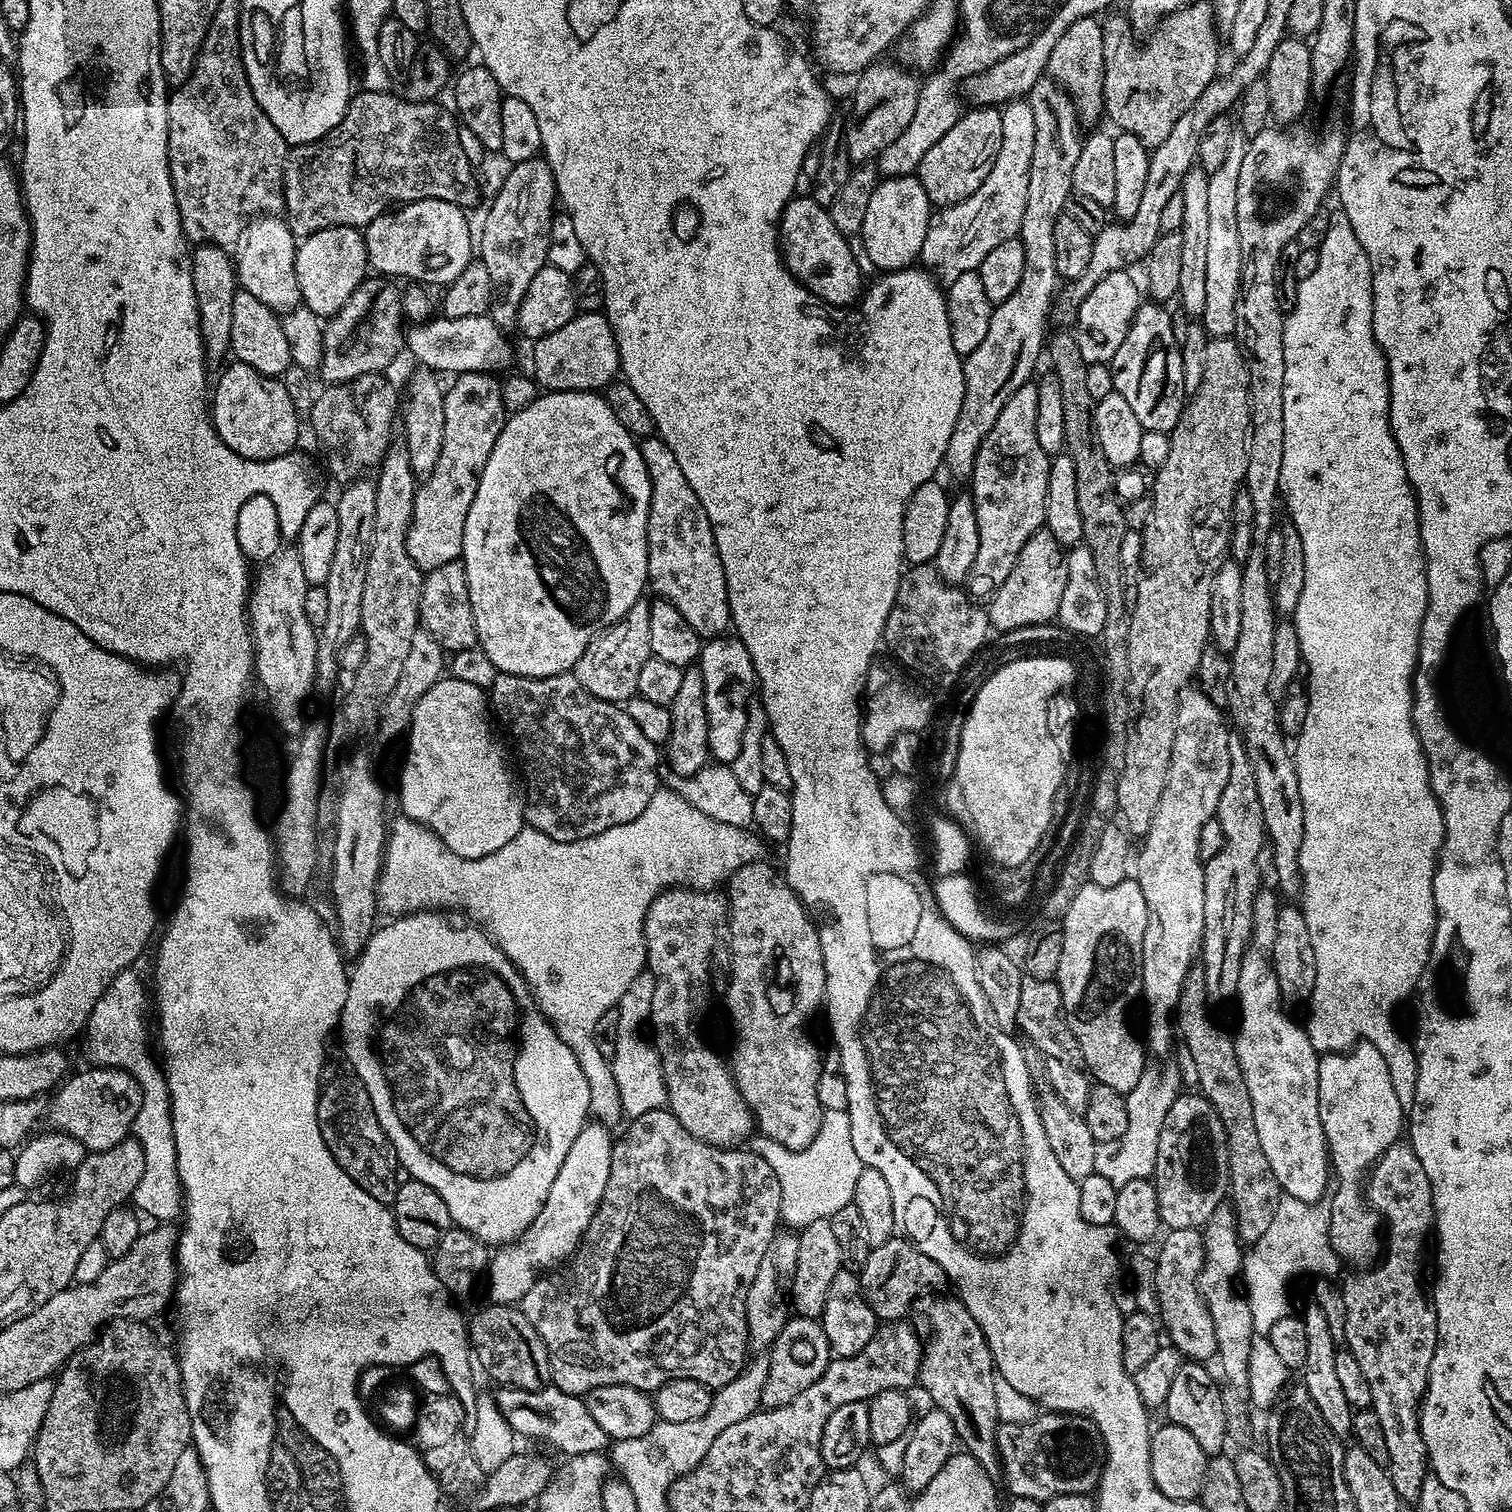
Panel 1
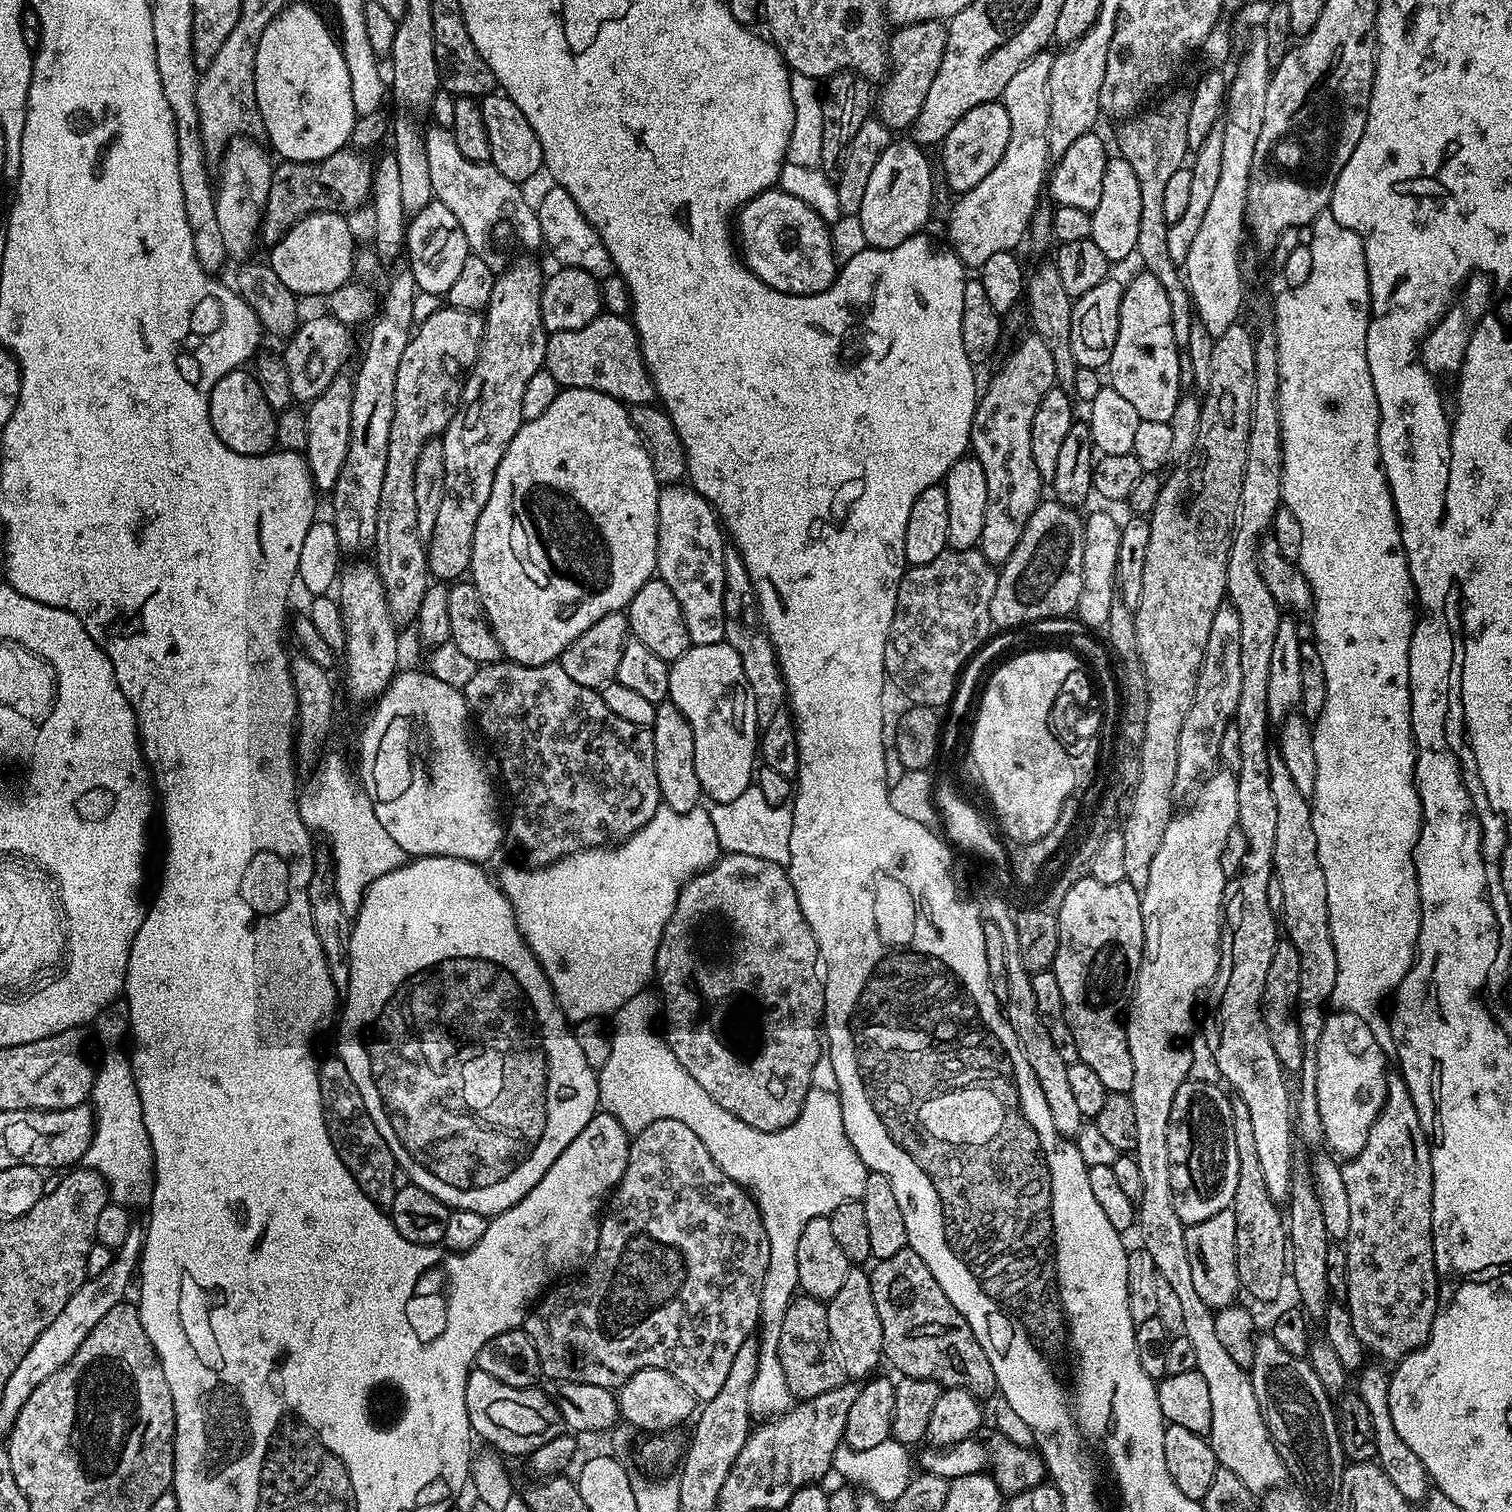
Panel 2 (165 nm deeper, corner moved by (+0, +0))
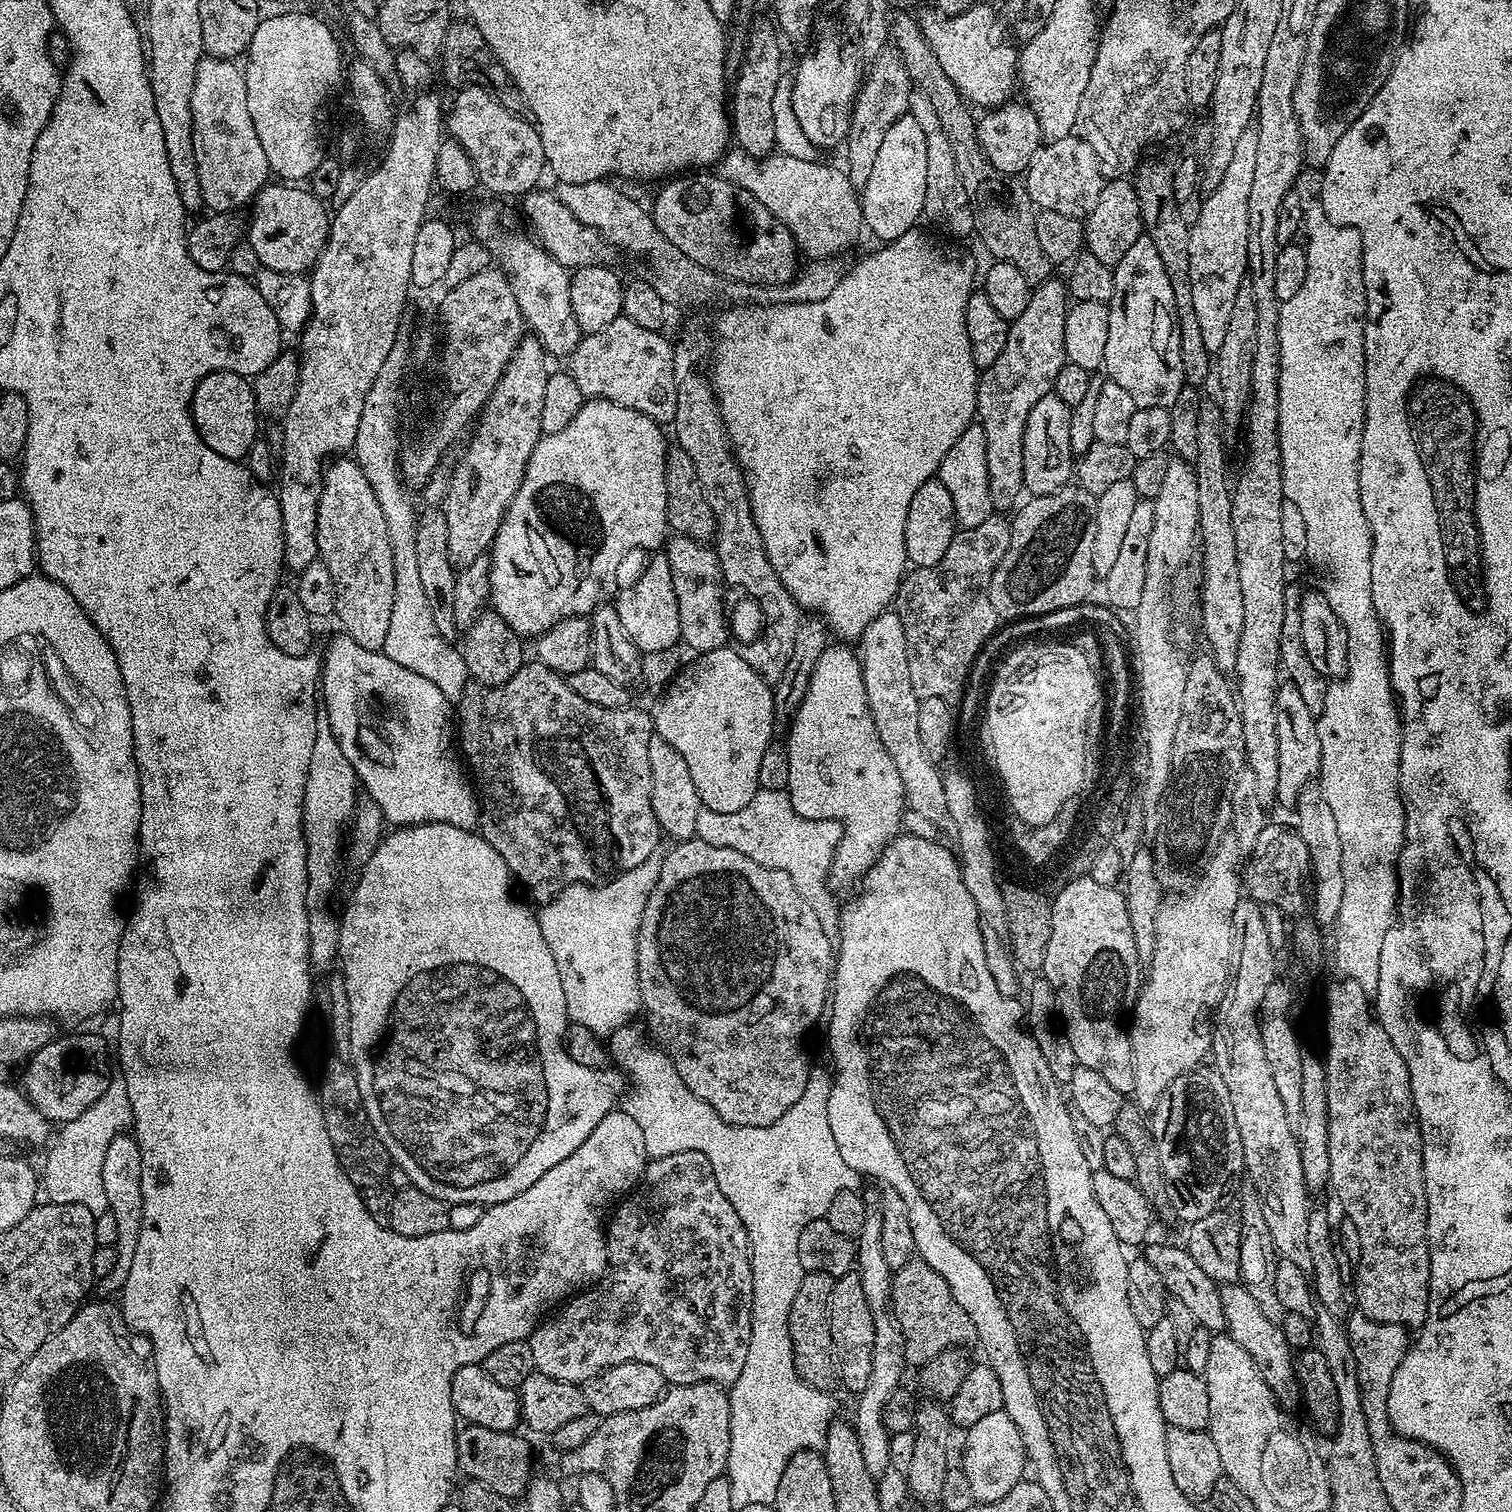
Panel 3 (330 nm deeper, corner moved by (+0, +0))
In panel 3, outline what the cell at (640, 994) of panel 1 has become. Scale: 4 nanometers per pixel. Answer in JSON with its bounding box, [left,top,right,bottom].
[606,1022,862,1510]

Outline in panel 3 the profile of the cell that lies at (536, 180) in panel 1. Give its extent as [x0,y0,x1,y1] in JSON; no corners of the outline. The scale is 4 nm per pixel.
[442,335,550,570]

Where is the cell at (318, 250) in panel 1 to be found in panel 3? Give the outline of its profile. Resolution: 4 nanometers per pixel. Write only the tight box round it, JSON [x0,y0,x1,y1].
[246,182,330,274]

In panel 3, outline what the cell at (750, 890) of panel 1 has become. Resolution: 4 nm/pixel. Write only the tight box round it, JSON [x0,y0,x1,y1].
[636,838,834,1126]

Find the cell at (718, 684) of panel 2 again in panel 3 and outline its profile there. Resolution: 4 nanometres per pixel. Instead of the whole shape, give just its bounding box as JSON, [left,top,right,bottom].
[650,646,778,814]

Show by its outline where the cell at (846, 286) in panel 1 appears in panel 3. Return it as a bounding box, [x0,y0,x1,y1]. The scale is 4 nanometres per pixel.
[650,174,798,284]

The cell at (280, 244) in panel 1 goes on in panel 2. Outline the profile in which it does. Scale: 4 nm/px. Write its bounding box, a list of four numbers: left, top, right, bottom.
[216,135,273,262]

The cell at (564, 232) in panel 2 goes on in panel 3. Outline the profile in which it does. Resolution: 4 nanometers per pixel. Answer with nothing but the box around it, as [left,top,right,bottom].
[554,180,846,306]

